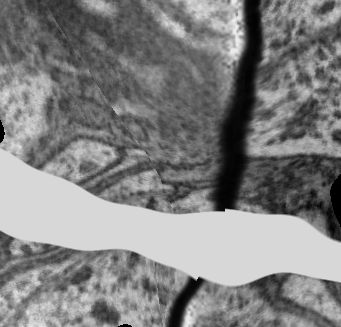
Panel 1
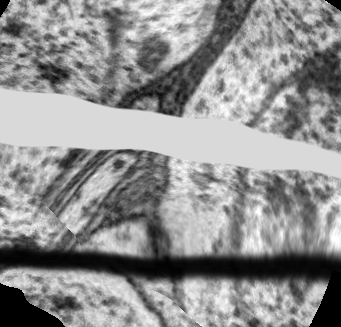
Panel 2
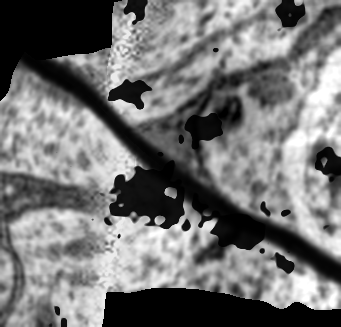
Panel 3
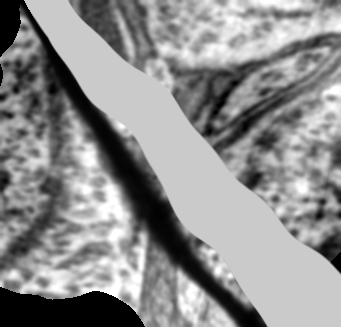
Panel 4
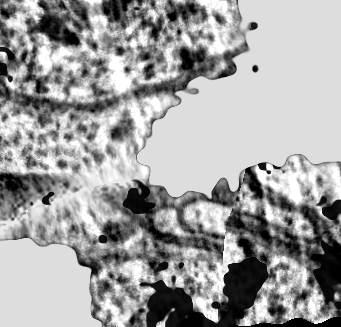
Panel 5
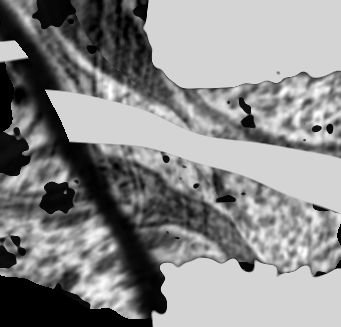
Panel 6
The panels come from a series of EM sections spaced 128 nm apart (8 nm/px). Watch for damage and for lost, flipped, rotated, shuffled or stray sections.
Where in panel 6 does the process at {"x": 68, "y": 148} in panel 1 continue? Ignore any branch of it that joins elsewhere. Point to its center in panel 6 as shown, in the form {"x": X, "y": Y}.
{"x": 56, "y": 172}

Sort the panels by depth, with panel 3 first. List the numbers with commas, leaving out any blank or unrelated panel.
3, 2, 5, 6, 4, 1

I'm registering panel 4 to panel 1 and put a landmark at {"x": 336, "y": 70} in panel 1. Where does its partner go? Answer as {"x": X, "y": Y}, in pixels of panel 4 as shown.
{"x": 19, "y": 276}

